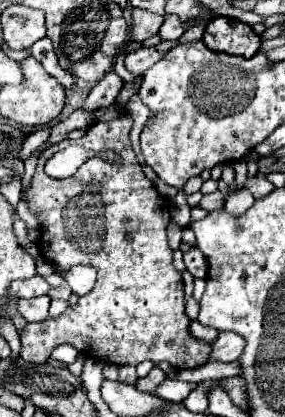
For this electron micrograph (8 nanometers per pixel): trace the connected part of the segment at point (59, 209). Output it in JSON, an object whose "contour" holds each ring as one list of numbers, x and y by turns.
{"contour":[[122,115,120,119,94,123,88,127,88,133,74,141,84,145,86,149,116,149,124,163,122,167,114,167,104,163,102,159,88,159,78,171,68,179,54,179,44,173,46,161,60,149,46,149,38,157,36,173,26,191,30,211,38,217,42,225,40,251,48,261,54,261,60,271,72,265,92,265,98,269,98,281,94,289,78,299,76,305,68,307,60,317,48,317,42,323,28,323,20,333,22,351,20,357,32,365,44,365,52,351,60,345,72,345,76,349,90,349,86,355,94,359,110,361,114,365,138,365,142,361,152,363,170,363,176,369,198,369,210,361,210,343,194,339,190,335,190,317,184,311,184,281,182,275,172,265,172,249,168,247,166,227,170,223,170,205,166,199,154,189,154,185,146,179,136,155,132,151,132,143,128,133,132,129,132,117]]}

